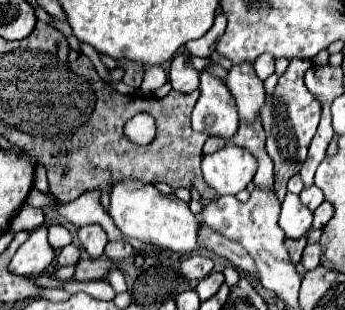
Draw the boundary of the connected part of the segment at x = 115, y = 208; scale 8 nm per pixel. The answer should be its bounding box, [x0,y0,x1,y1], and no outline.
[109,181,201,255]

